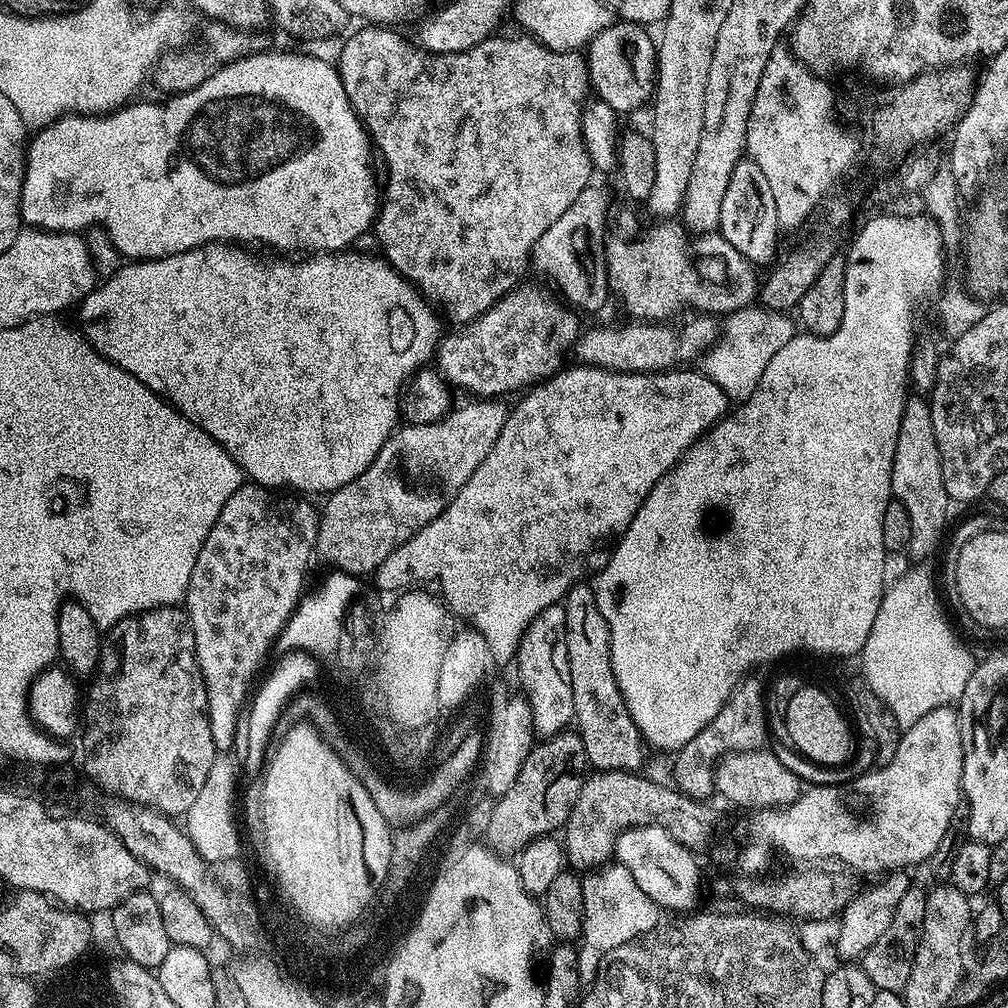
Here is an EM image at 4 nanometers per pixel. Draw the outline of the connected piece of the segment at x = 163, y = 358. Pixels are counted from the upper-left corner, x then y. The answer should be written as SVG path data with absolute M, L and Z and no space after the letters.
M228 242L219 244L203 244L200 248L188 250L182 254L174 254L167 256L161 260L137 260L135 262L124 262L120 265L119 270L103 282L97 283L92 293L86 299L80 301L78 311L80 311L79 331L83 332L90 343L94 346L94 350L98 350L98 354L102 354L112 364L117 364L122 370L129 372L134 378L138 378L138 382L142 382L150 391L155 392L162 400L167 400L172 407L177 408L187 420L194 422L202 430L206 430L206 434L210 434L210 438L214 438L214 442L218 442L218 446L222 446L222 450L226 450L226 454L230 454L230 458L234 458L234 462L240 467L241 472L251 483L260 484L263 488L271 488L273 490L291 490L296 494L312 494L308 492L324 492L323 494L331 494L337 492L342 486L346 486L350 482L354 482L354 478L361 476L369 466L374 462L374 458L382 450L382 446L392 437L392 433L398 427L400 415L400 394L405 383L411 380L412 376L419 368L425 367L433 359L434 353L438 347L438 335L436 336L436 316L438 312L429 301L419 292L408 280L404 279L402 274L398 274L388 261L376 256L363 256L357 250L345 250L342 252L322 252L319 254L305 255L305 260L296 260L300 258L276 258L280 260L267 260L264 256L255 256L255 251L249 250L244 246L233 246Z

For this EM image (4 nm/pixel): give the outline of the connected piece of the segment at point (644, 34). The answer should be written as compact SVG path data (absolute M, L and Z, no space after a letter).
M614 22L586 45L591 91L618 114L632 112L653 99L656 91L656 45L642 24Z

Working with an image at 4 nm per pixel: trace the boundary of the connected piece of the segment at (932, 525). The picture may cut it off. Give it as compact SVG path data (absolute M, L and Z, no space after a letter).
M909 398L904 402L904 409L902 410L902 422L898 426L898 440L894 446L894 462L892 463L892 494L895 503L906 506L906 514L910 514L910 542L906 549L907 555L916 557L912 558L928 558L932 551L940 544L940 539L944 536L944 523L948 520L948 507L950 507L950 501L946 494L946 486L942 482L942 458L938 454L938 442L934 438L934 422L932 421L932 405L927 399L924 398Z

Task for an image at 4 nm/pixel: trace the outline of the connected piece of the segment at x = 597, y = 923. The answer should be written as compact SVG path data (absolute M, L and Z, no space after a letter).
M615 862L585 871L581 884L584 923L578 939L576 965L581 985L588 986L595 980L602 958L610 954L610 950L637 940L660 927L662 909L650 898L646 898L642 890L638 890L638 882L634 882L630 870Z

